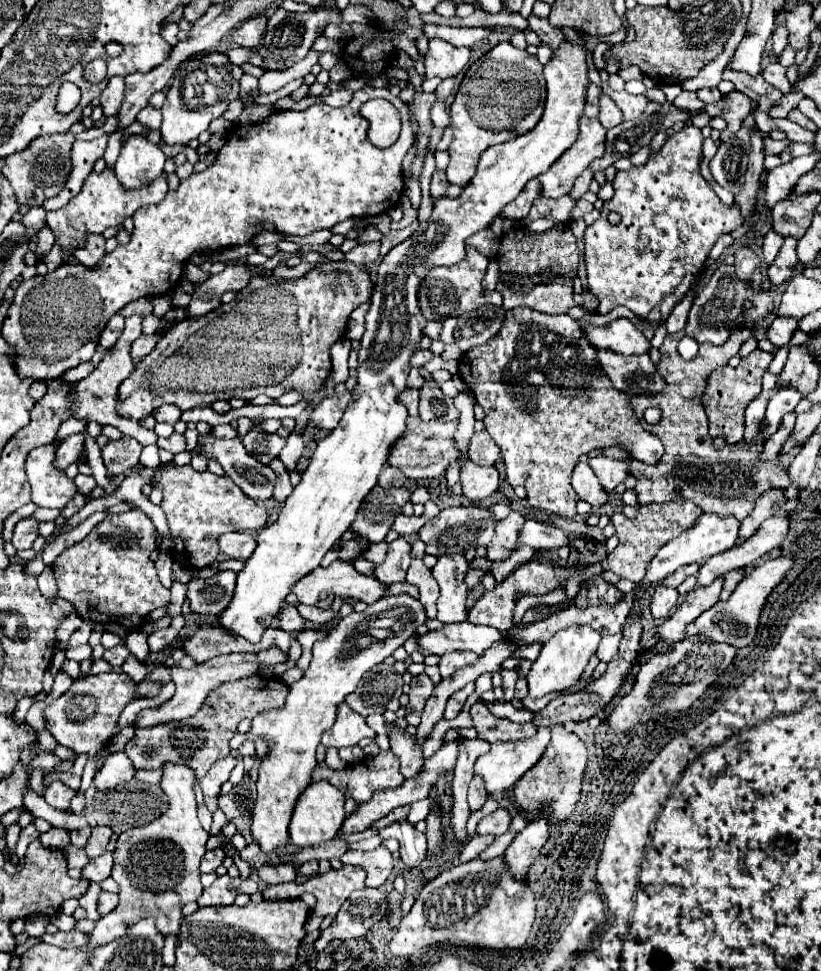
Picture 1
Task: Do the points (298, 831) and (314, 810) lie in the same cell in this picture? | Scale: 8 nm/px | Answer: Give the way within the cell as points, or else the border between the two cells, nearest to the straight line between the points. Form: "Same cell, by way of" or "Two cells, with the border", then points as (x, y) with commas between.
Same cell, by way of (302, 819)

